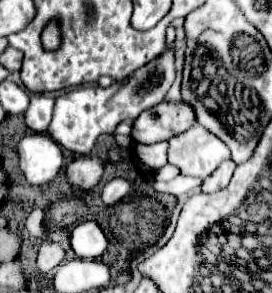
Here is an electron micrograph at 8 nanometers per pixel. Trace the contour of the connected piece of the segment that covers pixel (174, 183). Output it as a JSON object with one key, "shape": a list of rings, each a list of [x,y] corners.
{"shape":[[[179,174],[175,178],[167,179],[166,181],[156,180],[153,188],[157,192],[180,197],[183,194],[192,193],[198,185],[200,185],[200,181],[198,181],[198,179]]]}

